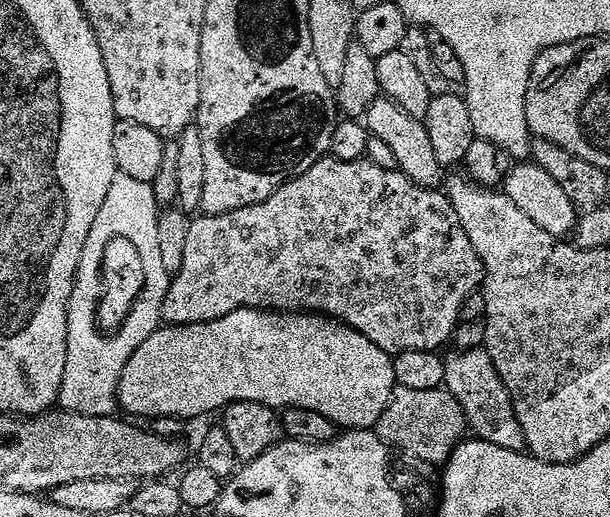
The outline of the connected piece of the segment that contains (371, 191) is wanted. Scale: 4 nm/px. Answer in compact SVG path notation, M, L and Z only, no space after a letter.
M325 156L304 175L292 179L282 185L268 199L259 205L237 209L219 217L198 215L190 222L188 244L184 247L184 263L180 271L171 280L170 290L164 299L162 320L167 326L199 325L216 319L224 319L224 315L232 315L241 309L261 309L263 311L301 311L315 315L333 317L344 325L350 325L357 333L364 335L380 351L391 355L408 351L428 351L438 353L445 345L451 344L454 333L462 321L464 299L468 295L479 292L486 280L486 272L482 266L480 255L472 247L472 239L464 231L460 223L460 215L456 215L456 207L452 207L450 198L445 192L437 189L425 189L412 183L404 174L397 171L384 171L384 167L376 167L369 159L361 161L338 161L335 157Z

